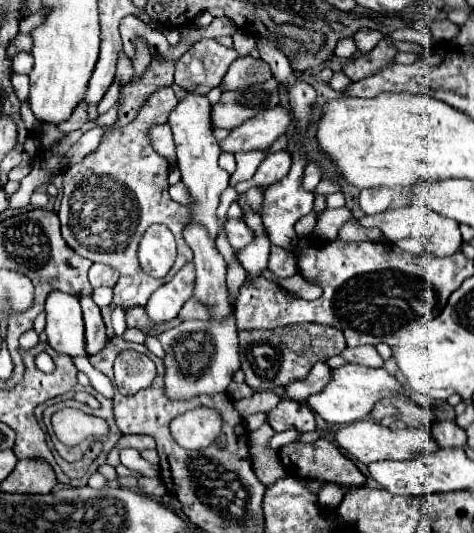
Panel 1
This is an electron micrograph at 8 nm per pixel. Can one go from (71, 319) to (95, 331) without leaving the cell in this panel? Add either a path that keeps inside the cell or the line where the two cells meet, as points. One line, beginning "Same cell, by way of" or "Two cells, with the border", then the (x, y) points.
Two cells, with the border (77, 296), (81, 304), (81, 313), (83, 314), (85, 326), (85, 349), (86, 352), (89, 355), (91, 355)

